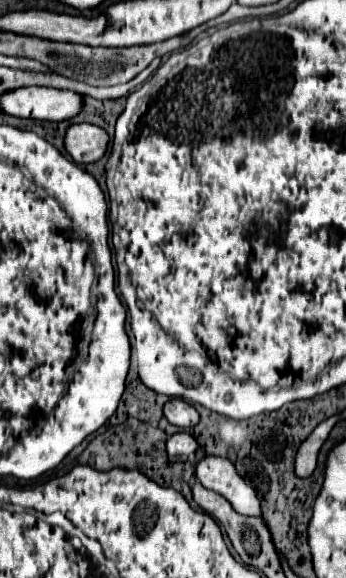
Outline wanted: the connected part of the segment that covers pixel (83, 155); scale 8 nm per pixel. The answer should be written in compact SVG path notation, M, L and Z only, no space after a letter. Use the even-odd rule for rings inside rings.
M74 123L68 127L64 147L78 165L98 161L108 147L108 133L90 123Z

